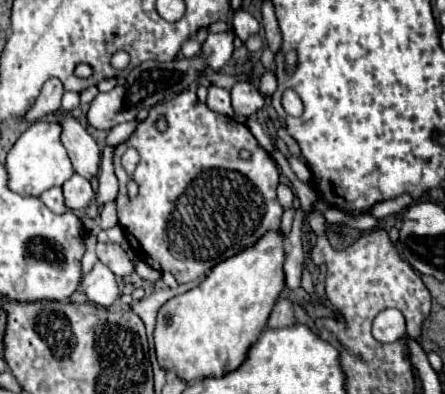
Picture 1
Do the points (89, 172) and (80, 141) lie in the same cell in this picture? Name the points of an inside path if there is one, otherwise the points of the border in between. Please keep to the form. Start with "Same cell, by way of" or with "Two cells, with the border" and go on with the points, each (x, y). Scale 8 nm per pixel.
Same cell, by way of (83, 156)

